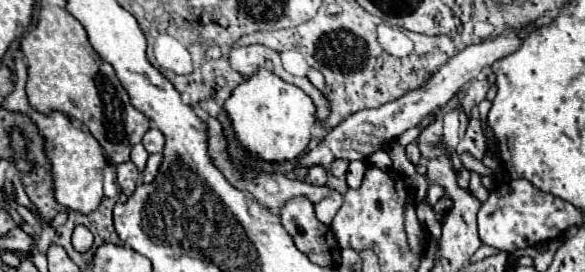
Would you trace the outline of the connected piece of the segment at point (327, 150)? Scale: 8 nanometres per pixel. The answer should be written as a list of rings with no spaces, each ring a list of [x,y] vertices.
[[[504,32],[500,36],[496,36],[494,40],[486,40],[482,44],[476,46],[468,46],[466,50],[458,52],[448,64],[444,64],[434,78],[430,78],[424,86],[404,94],[402,98],[388,102],[380,108],[370,108],[370,110],[360,110],[356,114],[352,114],[350,118],[346,118],[344,122],[340,122],[314,150],[310,150],[306,156],[300,158],[300,164],[304,166],[314,166],[320,164],[326,170],[330,168],[330,164],[338,158],[344,160],[368,160],[370,154],[374,154],[376,150],[384,150],[392,140],[396,140],[400,134],[404,134],[406,130],[418,126],[424,118],[428,118],[434,110],[438,110],[440,106],[444,106],[454,94],[458,94],[468,82],[472,82],[478,72],[488,66],[494,64],[496,60],[504,58],[504,54],[510,54],[512,50],[516,50],[516,46],[520,46],[520,38],[518,32]]]

